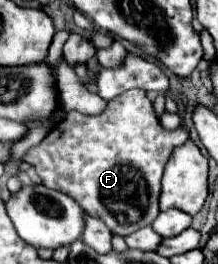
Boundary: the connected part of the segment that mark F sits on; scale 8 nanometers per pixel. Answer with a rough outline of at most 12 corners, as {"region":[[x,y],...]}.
{"region":[[144,89],[68,113],[24,155],[44,187],[126,237],[158,217],[188,131]]}

